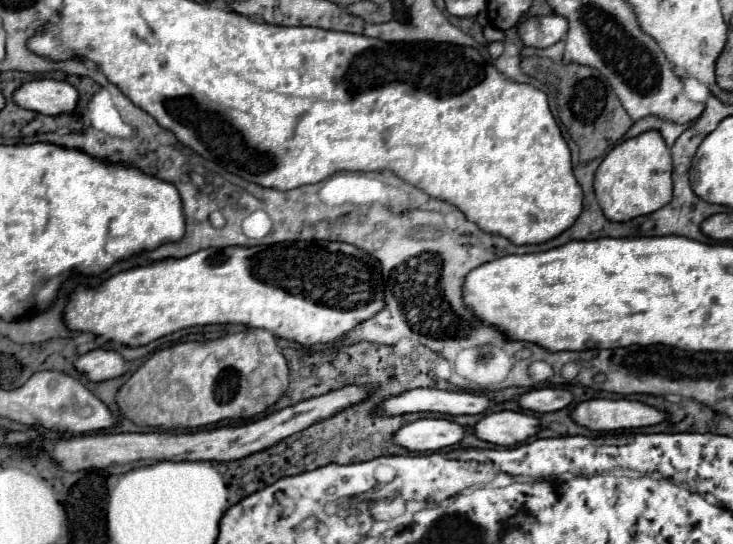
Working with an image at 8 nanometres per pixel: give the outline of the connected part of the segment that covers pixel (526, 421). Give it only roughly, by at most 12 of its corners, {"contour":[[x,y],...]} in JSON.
{"contour":[[501,410],[483,416],[477,438],[513,446],[541,428],[525,412]]}

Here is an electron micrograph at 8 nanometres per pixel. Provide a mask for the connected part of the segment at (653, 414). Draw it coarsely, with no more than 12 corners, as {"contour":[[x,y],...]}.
{"contour":[[595,398],[571,420],[589,430],[659,424],[665,414],[635,400]]}

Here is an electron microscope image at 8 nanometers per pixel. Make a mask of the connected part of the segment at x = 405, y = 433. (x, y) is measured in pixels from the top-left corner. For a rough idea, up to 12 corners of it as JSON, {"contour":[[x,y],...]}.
{"contour":[[421,418],[393,434],[409,452],[457,444],[463,428],[445,418]]}

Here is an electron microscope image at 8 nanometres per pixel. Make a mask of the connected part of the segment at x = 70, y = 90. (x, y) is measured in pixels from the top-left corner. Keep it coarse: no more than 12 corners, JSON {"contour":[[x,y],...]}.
{"contour":[[33,80],[13,100],[47,116],[79,116],[69,82]]}

